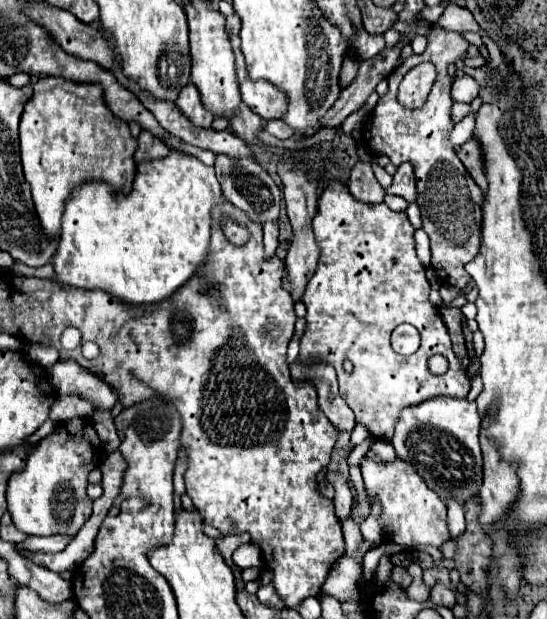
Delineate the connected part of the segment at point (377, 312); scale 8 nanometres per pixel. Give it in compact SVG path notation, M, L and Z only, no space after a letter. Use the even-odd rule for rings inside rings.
M339 180L327 186L319 198L319 212L313 218L315 240L321 248L319 264L309 280L303 304L307 306L307 328L301 338L301 354L305 362L327 362L333 364L339 378L339 392L349 408L355 412L359 424L363 424L375 438L391 440L395 422L403 408L415 406L425 398L433 396L455 396L465 398L469 394L471 380L467 378L461 360L451 350L451 338L445 330L439 310L429 300L429 282L425 278L425 266L419 262L415 254L415 228L411 226L405 212L393 212L387 204L365 204L357 202L345 184ZM401 322L413 324L421 334L421 346L411 356L401 356L391 348L391 332ZM433 354L441 354L449 360L449 370L443 376L433 376L427 370L427 360ZM349 360L353 364L351 372L345 372L343 362Z

